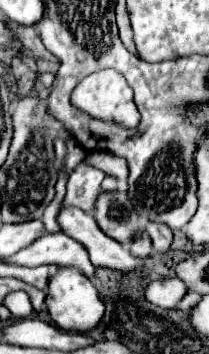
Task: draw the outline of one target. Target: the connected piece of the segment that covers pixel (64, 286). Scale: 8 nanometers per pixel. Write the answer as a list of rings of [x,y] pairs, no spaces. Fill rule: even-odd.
[[[60,267],[50,277],[46,289],[46,309],[60,329],[72,333],[90,333],[102,321],[104,315],[104,303],[100,301],[96,287],[76,267]]]

